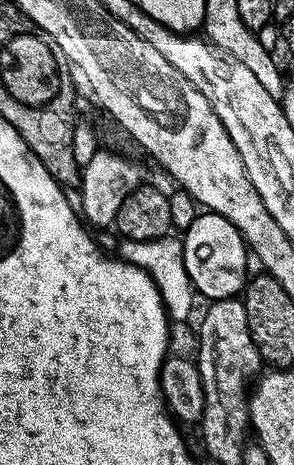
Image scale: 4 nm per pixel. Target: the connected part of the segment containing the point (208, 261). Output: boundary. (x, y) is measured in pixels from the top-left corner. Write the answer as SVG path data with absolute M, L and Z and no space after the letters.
M200 211L200 214L188 225L188 230L182 233L184 242L184 262L186 275L190 275L192 288L197 294L208 297L209 302L221 301L227 297L240 297L245 285L250 280L248 261L250 250L244 243L244 237L226 219L217 213Z

